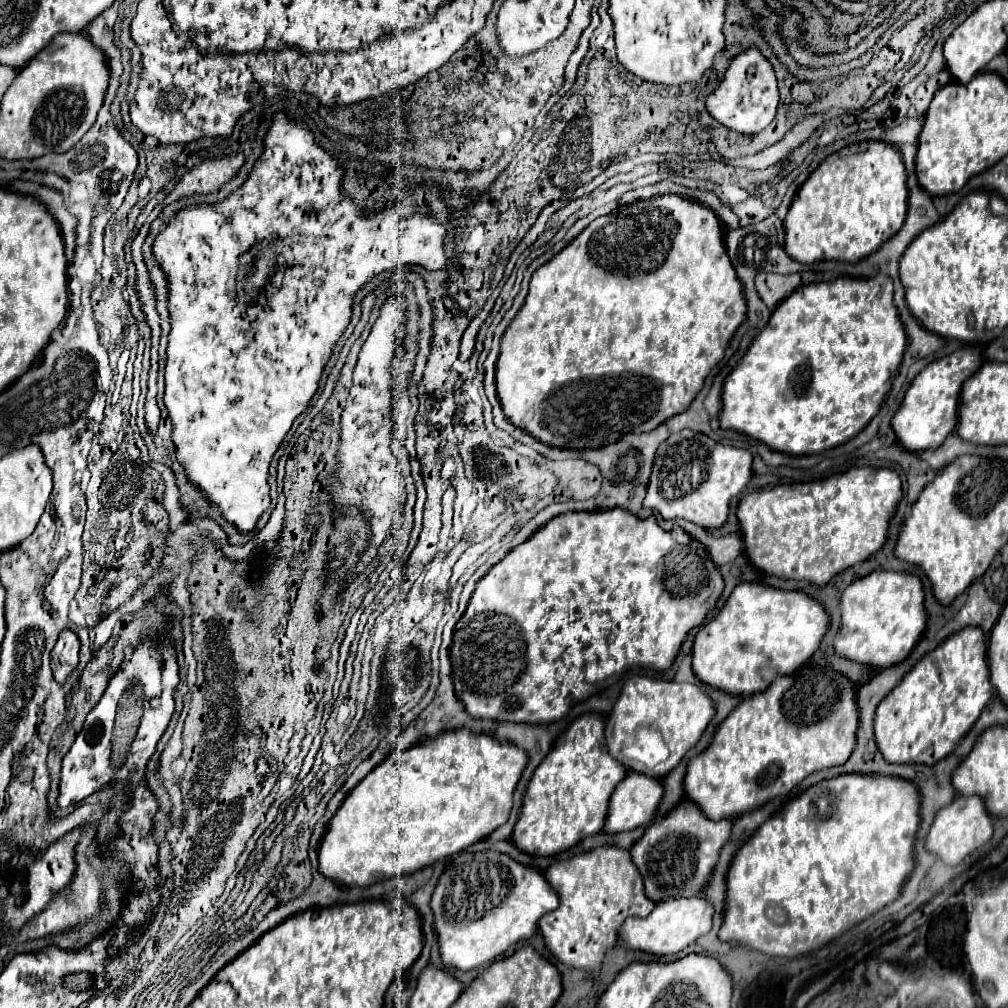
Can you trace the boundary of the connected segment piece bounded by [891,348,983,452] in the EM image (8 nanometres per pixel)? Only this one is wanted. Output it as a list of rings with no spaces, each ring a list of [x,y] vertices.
[[[959,348],[953,354],[925,366],[911,382],[905,398],[891,418],[891,428],[897,442],[909,452],[923,452],[939,448],[957,424],[957,400],[963,382],[979,370],[983,354],[977,348]]]

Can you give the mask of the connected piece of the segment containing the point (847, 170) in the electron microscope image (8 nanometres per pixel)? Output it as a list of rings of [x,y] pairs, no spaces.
[[[879,140],[849,144],[829,154],[797,190],[785,216],[785,252],[803,264],[817,260],[859,262],[903,226],[907,184],[901,152]]]

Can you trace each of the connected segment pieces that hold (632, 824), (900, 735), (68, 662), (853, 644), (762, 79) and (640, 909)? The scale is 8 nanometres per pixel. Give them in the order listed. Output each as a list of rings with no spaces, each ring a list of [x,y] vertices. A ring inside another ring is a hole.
[[[629,772],[611,794],[603,832],[625,832],[651,824],[661,796],[661,780]]]
[[[967,626],[925,654],[881,700],[875,712],[875,740],[887,762],[931,766],[953,752],[993,694],[985,650],[983,630]]]
[[[65,628],[61,634],[59,634],[59,640],[51,652],[51,666],[53,666],[53,674],[55,674],[55,680],[59,684],[63,684],[67,680],[67,676],[77,668],[79,664],[79,648],[81,648],[81,642],[79,642],[79,636]]]
[[[875,570],[851,582],[841,598],[841,626],[835,636],[835,652],[847,660],[873,668],[889,668],[903,662],[921,638],[927,612],[923,606],[923,586],[917,576]]]
[[[754,46],[732,59],[723,82],[705,98],[705,108],[717,122],[745,136],[753,136],[767,128],[775,118],[778,103],[778,82],[771,64]]]
[[[601,846],[549,866],[545,880],[559,894],[559,908],[539,920],[547,948],[567,966],[599,972],[603,956],[617,944],[617,930],[629,916],[647,916],[655,902],[645,896],[643,878],[631,862],[629,850]]]

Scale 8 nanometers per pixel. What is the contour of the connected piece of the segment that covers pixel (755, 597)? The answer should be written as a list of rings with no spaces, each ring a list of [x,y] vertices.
[[[743,582],[735,586],[721,612],[695,634],[693,672],[701,682],[729,694],[749,696],[755,692],[763,692],[763,688],[767,688],[777,676],[795,672],[801,664],[805,664],[811,658],[811,654],[819,648],[819,642],[827,632],[827,626],[829,614],[815,598],[809,598],[799,590],[787,592],[755,582]]]

